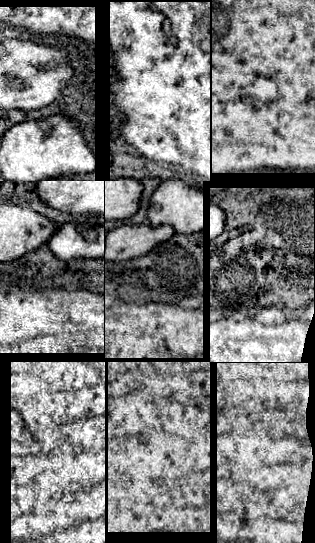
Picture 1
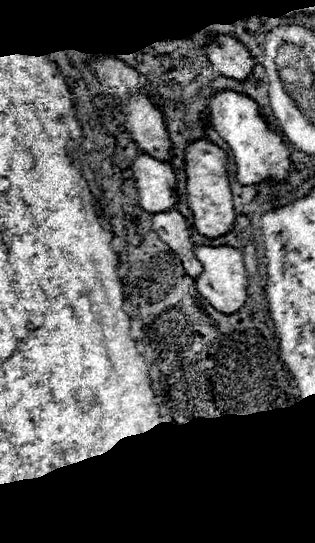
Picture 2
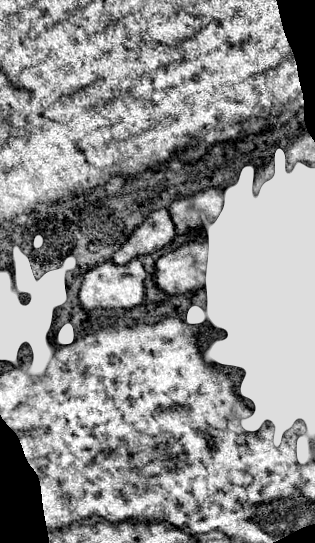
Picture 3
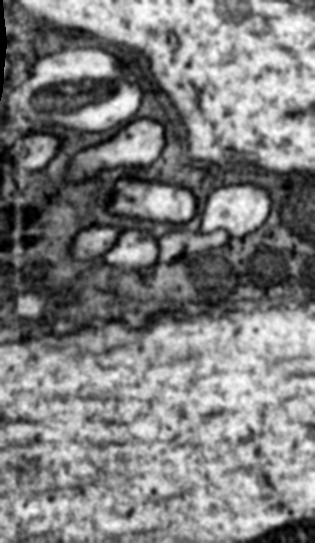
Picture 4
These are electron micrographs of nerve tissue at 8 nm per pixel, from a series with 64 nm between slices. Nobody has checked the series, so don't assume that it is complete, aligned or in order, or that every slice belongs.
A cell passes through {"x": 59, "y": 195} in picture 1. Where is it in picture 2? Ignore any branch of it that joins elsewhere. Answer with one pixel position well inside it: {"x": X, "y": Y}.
{"x": 208, "y": 192}

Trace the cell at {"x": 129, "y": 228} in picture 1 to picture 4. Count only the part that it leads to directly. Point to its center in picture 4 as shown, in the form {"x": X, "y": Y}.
{"x": 172, "y": 246}

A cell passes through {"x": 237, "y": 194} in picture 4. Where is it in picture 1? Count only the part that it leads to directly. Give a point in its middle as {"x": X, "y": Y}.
{"x": 189, "y": 211}

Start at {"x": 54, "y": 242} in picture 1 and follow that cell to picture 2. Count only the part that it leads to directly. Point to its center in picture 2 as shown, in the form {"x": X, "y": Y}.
{"x": 154, "y": 182}

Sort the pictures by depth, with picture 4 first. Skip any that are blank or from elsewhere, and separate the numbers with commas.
4, 2, 3, 1

